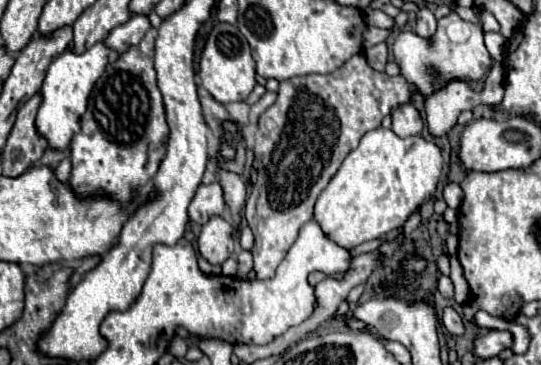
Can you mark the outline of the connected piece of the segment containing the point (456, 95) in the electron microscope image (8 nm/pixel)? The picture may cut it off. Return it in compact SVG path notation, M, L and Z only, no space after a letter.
M450 82L442 92L426 98L426 122L434 136L450 132L456 118L464 110L472 110L480 104L480 94L472 92L468 82Z

